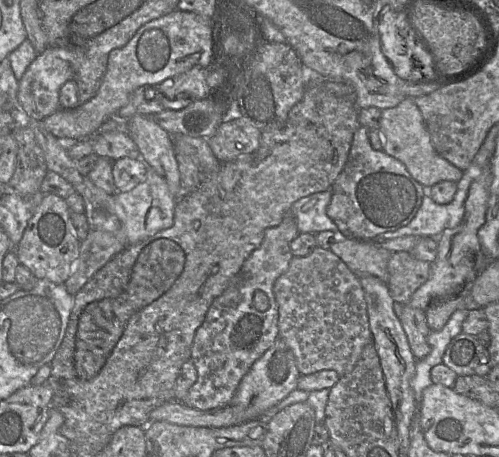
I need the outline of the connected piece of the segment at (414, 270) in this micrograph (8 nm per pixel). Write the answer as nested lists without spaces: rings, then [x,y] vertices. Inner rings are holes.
[[[408,251],[391,255],[388,265],[388,287],[393,300],[406,304],[431,273],[431,263],[415,258]]]

